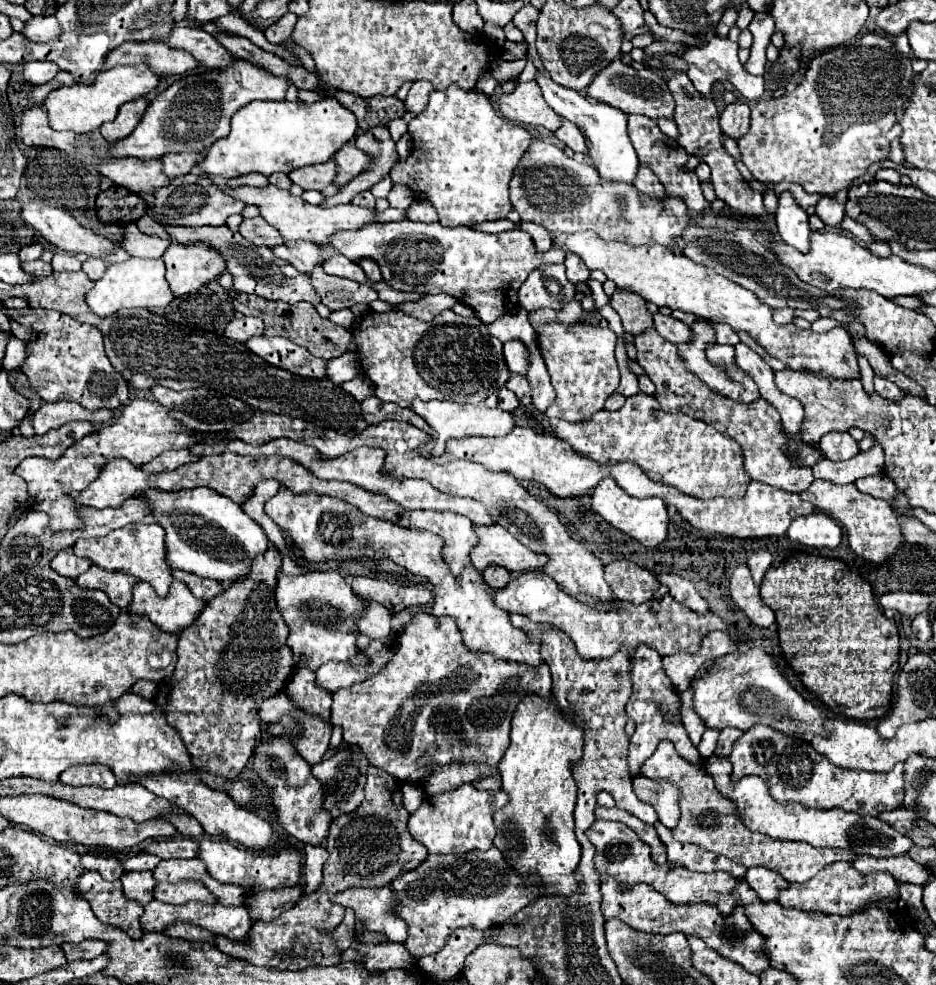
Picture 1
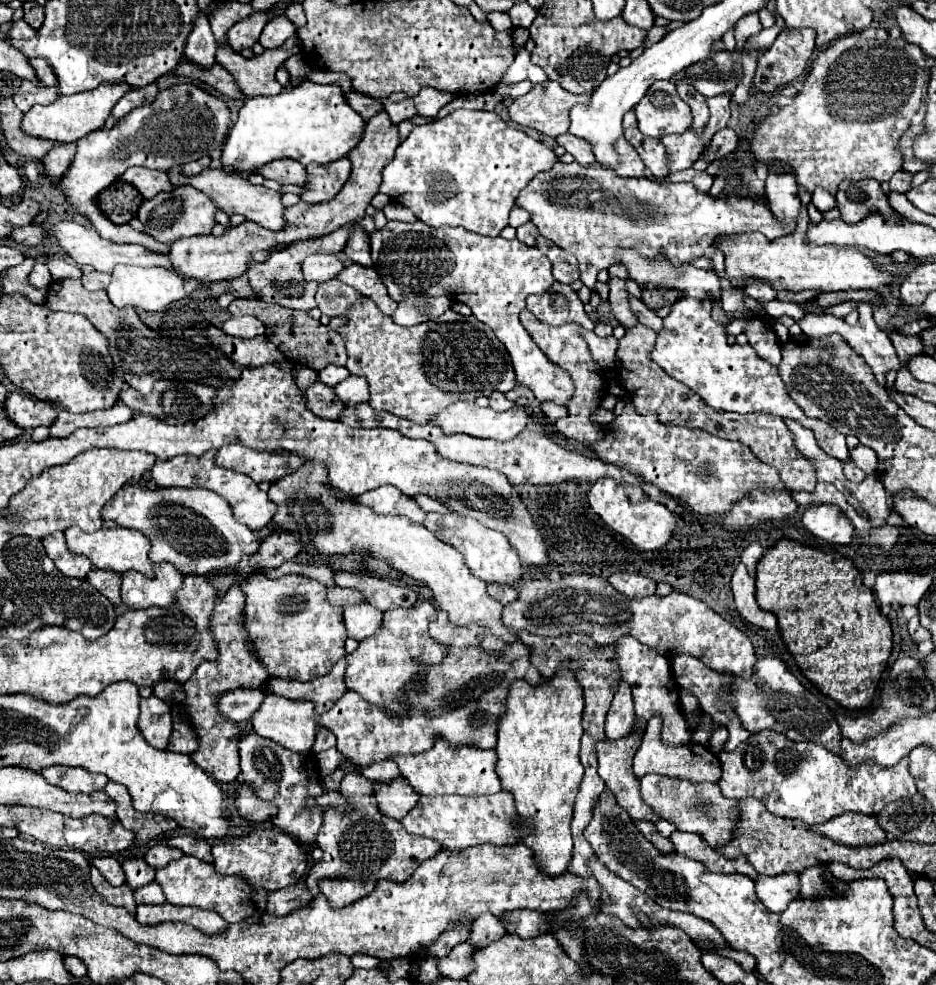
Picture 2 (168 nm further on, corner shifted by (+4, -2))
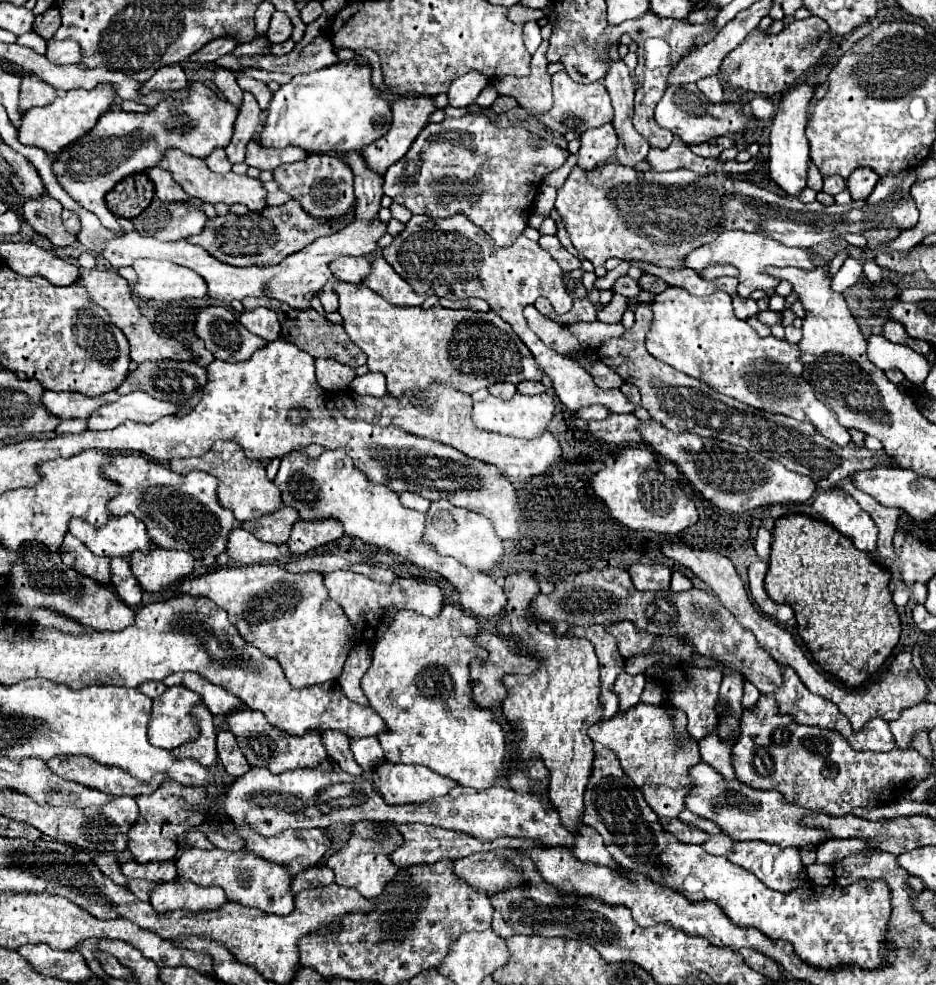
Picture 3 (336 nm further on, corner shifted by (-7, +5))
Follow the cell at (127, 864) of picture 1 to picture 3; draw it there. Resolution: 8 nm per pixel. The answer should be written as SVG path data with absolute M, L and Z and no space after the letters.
M190 831L186 835L186 845L188 847L198 847L198 849L212 849L212 843L208 843L206 835L200 831Z

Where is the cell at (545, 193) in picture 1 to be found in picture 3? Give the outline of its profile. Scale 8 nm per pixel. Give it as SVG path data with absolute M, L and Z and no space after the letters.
M604 163L590 171L582 167L574 167L566 177L564 185L558 187L556 211L562 219L562 225L574 245L574 249L586 257L592 265L604 265L610 257L620 257L624 261L648 261L660 267L682 269L686 257L700 245L716 239L720 231L726 229L746 229L760 231L766 237L772 237L786 247L814 247L822 241L832 241L844 237L848 233L864 235L870 229L890 229L894 227L898 233L904 233L918 223L918 207L910 195L910 187L914 185L914 171L900 171L900 175L880 177L872 195L864 201L852 201L850 205L822 205L802 203L798 197L780 197L768 189L762 189L748 181L732 179L724 173L708 173L696 175L688 169L676 171L636 171L632 167L622 167L618 163Z

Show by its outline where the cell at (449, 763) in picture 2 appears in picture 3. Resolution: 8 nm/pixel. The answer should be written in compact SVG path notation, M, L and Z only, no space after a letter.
M444 605L436 617L424 617L408 609L396 611L392 625L374 645L372 663L362 677L362 689L370 707L388 725L388 733L380 735L378 741L390 763L424 765L458 785L474 789L494 787L508 777L506 737L502 727L494 721L490 711L480 711L468 703L468 663L473 658L488 657L488 651L474 643L478 629L480 625L472 615L452 605Z

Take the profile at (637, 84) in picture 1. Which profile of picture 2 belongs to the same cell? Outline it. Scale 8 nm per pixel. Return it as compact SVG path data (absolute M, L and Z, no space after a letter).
M665 80L655 82L633 110L639 120L639 130L649 138L683 134L693 124L691 110L679 98L675 84Z

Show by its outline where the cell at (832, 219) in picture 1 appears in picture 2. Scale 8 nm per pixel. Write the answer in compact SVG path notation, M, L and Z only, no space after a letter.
M817 188L817 190L813 192L813 204L815 204L821 212L827 212L829 208L835 206L835 196L831 196L827 190Z

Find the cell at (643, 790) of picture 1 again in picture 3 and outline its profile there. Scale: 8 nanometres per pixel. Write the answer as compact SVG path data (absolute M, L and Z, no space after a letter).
M704 761L690 767L688 777L692 779L692 787L684 797L686 809L716 823L722 829L722 833L726 833L734 841L758 839L758 841L774 843L782 849L784 847L804 849L810 845L816 847L828 839L820 829L810 829L810 827L804 827L798 823L800 817L812 813L812 811L804 811L800 807L790 807L788 803L784 803L782 795L776 791L752 789L752 787L746 787L744 783L740 783L738 779L728 781L714 767L710 767Z

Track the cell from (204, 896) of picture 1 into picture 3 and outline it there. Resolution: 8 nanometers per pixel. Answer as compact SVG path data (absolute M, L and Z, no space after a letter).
M128 881L130 891L140 899L140 901L148 901L150 893L160 885L160 881Z

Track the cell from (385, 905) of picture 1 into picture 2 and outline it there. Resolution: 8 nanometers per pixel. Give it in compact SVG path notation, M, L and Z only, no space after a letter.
M325 878L321 880L319 890L327 896L329 904L335 909L341 908L341 904L353 904L355 900L367 896L373 890L373 882L355 882L355 880L343 880L343 878Z

